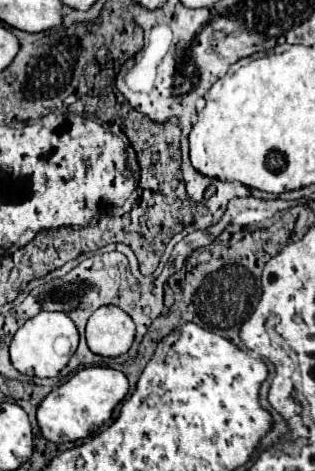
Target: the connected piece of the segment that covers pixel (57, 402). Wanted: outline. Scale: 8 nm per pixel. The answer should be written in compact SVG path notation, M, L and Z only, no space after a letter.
M89 366L79 370L69 382L49 392L37 410L37 422L49 442L75 442L93 436L113 414L115 406L127 396L129 382L123 372L103 366Z

